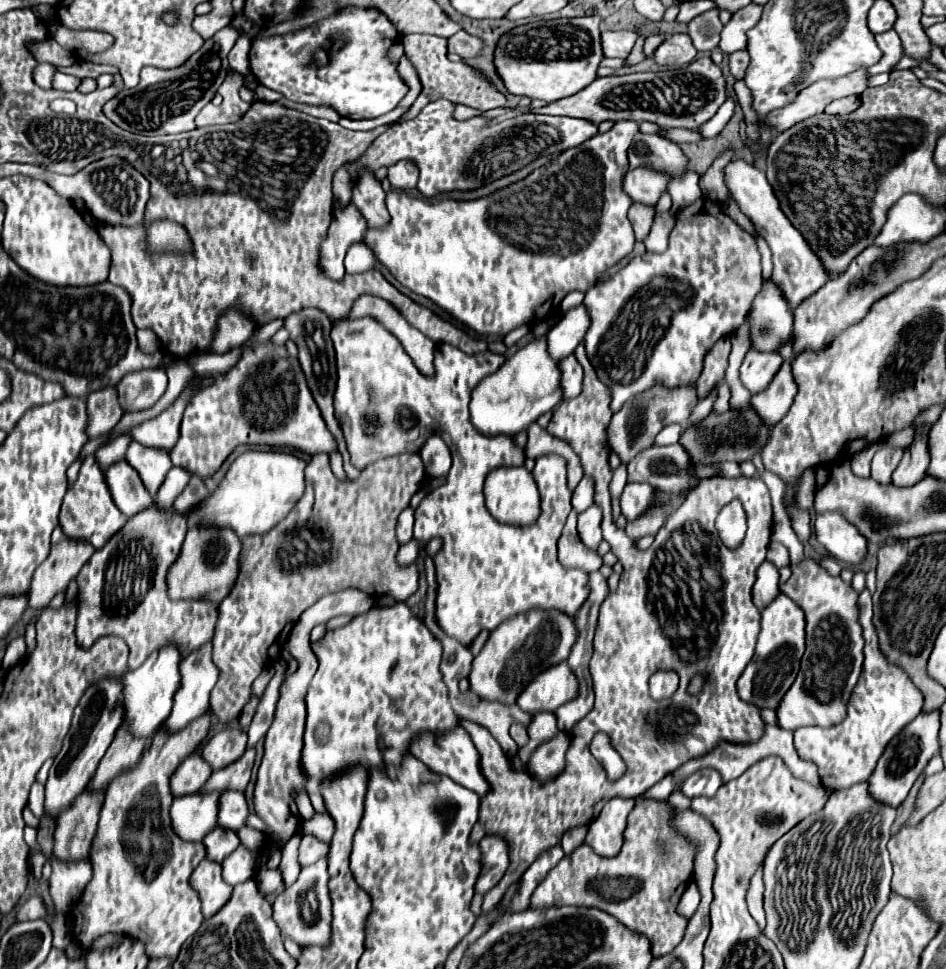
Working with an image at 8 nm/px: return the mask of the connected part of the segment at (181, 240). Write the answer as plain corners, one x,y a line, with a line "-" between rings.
168,220
154,222
148,228
148,244
150,244
152,252
156,252
156,250
160,250
160,252
164,252
164,250
186,252
190,248
186,230
182,226
176,226
174,222
168,222

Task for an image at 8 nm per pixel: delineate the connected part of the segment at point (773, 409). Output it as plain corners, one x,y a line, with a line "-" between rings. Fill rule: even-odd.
784,362
782,368
778,370
778,374
774,376
774,380
770,382
770,386
766,390
754,394
750,404
760,414
760,418
764,420
766,426
774,426
776,422
780,422
784,418
784,414
792,406
796,392
798,392
798,386
794,382
790,364

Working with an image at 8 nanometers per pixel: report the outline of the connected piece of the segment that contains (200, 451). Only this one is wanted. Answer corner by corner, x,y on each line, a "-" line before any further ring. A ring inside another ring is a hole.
250,338
244,344
244,354
238,364
226,374
218,374
214,384
202,388
188,400
180,424
180,438
170,458
174,466
206,478
240,444
288,446
306,454
330,454
336,450
336,442
320,416
300,362
290,358
286,346
274,346
270,340
256,344

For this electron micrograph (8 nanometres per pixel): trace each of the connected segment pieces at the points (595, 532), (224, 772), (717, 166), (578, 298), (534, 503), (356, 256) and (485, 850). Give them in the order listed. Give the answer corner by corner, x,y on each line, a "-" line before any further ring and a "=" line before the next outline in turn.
590,506
586,512
578,514
578,532
582,542
596,550
600,540
602,540
602,530
600,530
600,522
602,522
602,514
600,514
600,506
=
248,748
240,760
232,762
230,766
226,766
222,770
212,772
204,790
220,790
220,792
226,792
226,790
240,790
242,792
242,790
246,790
246,786
250,782
250,774
252,774
254,756
256,756
256,750
=
728,146
724,152
718,154
718,158
712,162
712,166
700,176
700,188
706,196
724,202
728,198
728,190
724,186
724,176
722,176
722,168
724,164
728,164
734,158
734,148
=
570,292
570,294
566,294
566,298
564,298
564,302
560,302
560,310
562,310
562,314
566,314
570,308
574,308
574,306
578,306
580,302
584,300
584,292
=
496,468
486,476
484,498
488,512
506,524
530,524
540,514
540,494
536,482
526,468
=
356,242
348,250
346,260
350,260
350,268
346,268
346,272
350,272
350,274
358,274
358,272
364,272
374,266
374,256
372,256
372,252
368,252
368,248
362,242
=
484,836
480,848
484,870
476,882
476,894
484,896
488,890
492,890
492,886
496,886
496,882
500,882
508,868
508,842
496,836

